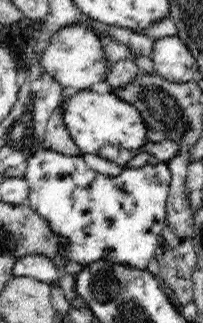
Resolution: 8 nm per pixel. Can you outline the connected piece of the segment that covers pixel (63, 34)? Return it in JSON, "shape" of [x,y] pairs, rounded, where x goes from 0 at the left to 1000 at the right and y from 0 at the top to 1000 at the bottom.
{"shape":[[[355,80],[281,93],[241,136],[192,167],[192,201],[212,232],[241,232],[291,266],[330,282],[394,282],[448,260],[512,251],[527,198],[512,186],[507,139],[493,133],[493,111],[448,102],[419,80]]]}

